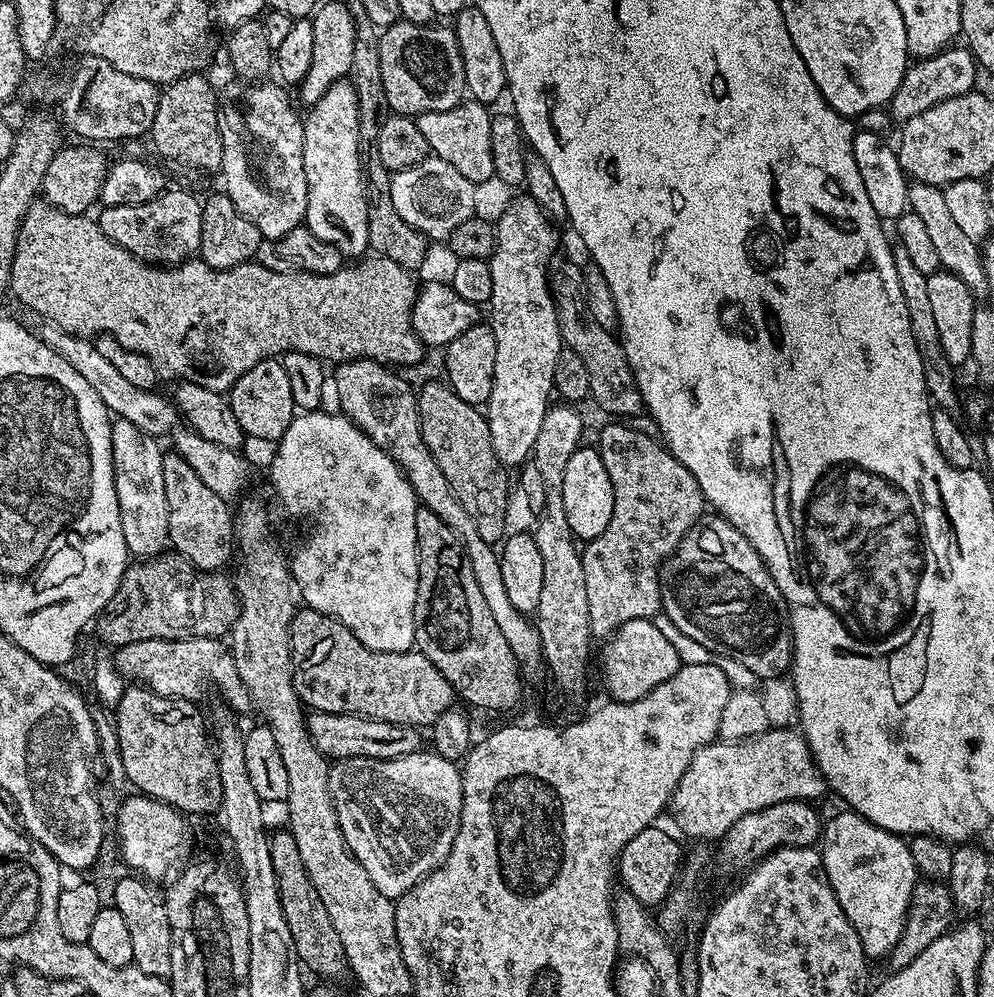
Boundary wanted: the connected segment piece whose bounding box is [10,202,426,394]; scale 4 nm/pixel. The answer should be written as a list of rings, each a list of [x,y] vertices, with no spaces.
[[[34,202],[28,208],[28,213],[20,222],[20,232],[16,235],[16,249],[12,258],[12,271],[10,273],[10,292],[16,295],[32,312],[37,312],[50,324],[57,324],[63,332],[71,336],[95,338],[101,334],[113,336],[124,348],[134,350],[152,360],[157,373],[161,377],[176,376],[177,381],[189,380],[198,386],[206,386],[206,390],[214,390],[221,394],[227,393],[250,370],[250,366],[258,366],[258,362],[283,357],[285,352],[305,352],[316,356],[321,362],[343,362],[346,360],[376,360],[379,364],[400,366],[396,364],[416,364],[423,358],[426,345],[420,340],[420,335],[412,325],[412,311],[416,305],[417,281],[412,281],[413,273],[385,256],[375,254],[365,255],[357,259],[353,268],[342,266],[337,272],[328,276],[317,276],[315,272],[275,272],[266,266],[255,262],[239,264],[233,268],[212,268],[208,263],[199,258],[183,261],[179,267],[157,266],[152,262],[145,262],[141,257],[128,252],[118,246],[103,232],[91,215],[81,214],[71,216],[62,209],[55,208],[47,202]]]

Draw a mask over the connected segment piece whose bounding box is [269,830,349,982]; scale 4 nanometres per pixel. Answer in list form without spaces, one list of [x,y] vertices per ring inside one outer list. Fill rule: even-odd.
[[[291,831],[271,833],[269,839],[270,858],[273,859],[274,874],[277,875],[282,910],[290,935],[293,938],[299,963],[305,969],[313,968],[320,978],[339,981],[343,972],[349,971],[348,959],[342,946],[342,938],[338,938],[338,930],[334,930],[334,922],[330,922],[330,914],[326,914],[326,906],[322,906],[322,898],[318,898],[318,890],[310,882],[306,874],[306,866],[302,866],[302,854],[298,854],[298,842],[294,842]]]

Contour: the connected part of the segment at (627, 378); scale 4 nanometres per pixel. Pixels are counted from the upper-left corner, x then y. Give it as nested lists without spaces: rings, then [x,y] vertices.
[[[553,259],[550,265],[550,287],[556,299],[556,312],[560,315],[560,338],[564,348],[569,348],[582,358],[589,375],[591,399],[596,399],[600,408],[613,412],[616,418],[632,418],[645,411],[644,400],[636,385],[630,362],[624,353],[623,343],[613,333],[602,330],[594,322],[588,303],[584,297],[584,274],[581,265],[571,264],[568,260]]]

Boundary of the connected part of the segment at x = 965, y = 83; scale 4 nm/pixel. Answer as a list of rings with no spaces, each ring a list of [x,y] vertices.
[[[949,46],[943,52],[909,63],[906,74],[890,101],[892,116],[897,122],[914,118],[922,114],[922,110],[930,110],[930,106],[938,106],[938,102],[946,102],[946,98],[958,98],[977,87],[978,65],[972,57],[972,51],[966,46],[956,47]]]

